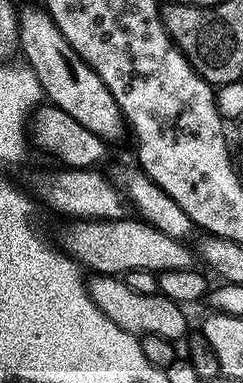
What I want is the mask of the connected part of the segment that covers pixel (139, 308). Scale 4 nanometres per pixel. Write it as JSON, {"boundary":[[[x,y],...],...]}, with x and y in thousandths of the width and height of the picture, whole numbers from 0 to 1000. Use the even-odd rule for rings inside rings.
{"boundary":[[[379,718],[358,726],[354,742],[387,802],[403,802],[453,843],[502,854],[502,864],[576,880],[663,877],[712,896],[737,893],[757,867],[753,880],[778,867],[774,828],[757,820],[770,815],[733,789],[683,781],[654,760],[634,770],[568,770],[568,760],[535,760],[510,731],[477,718]]]}

